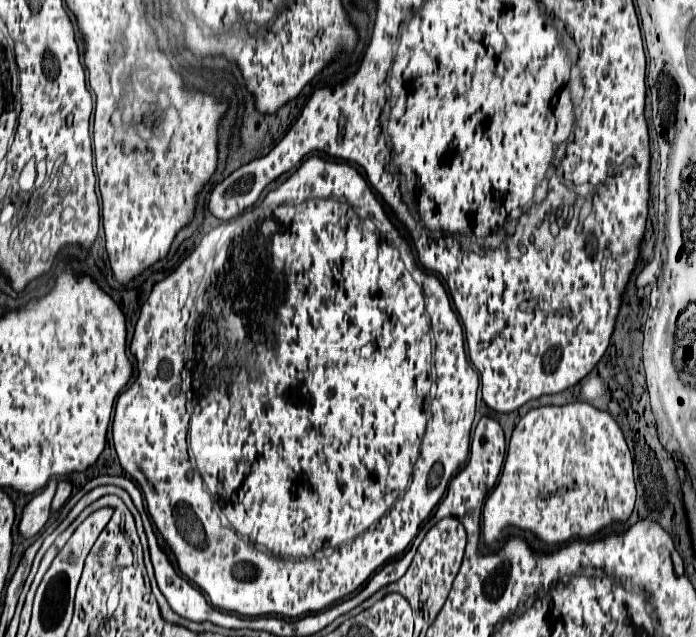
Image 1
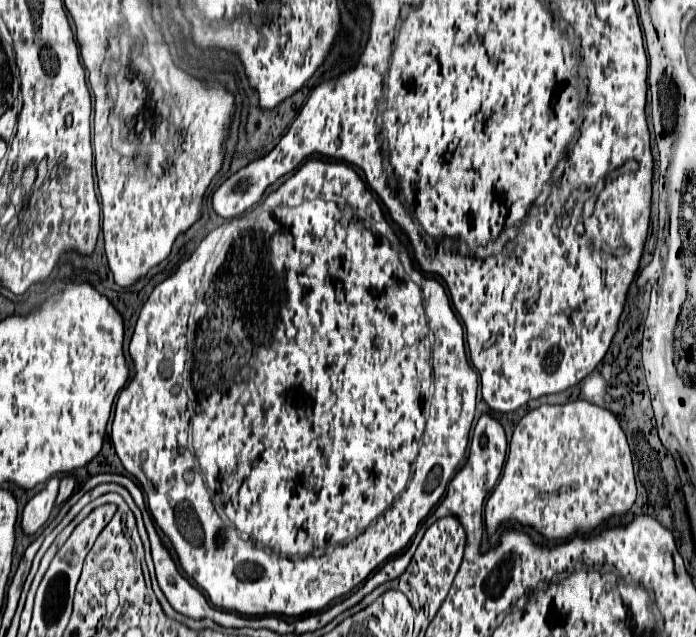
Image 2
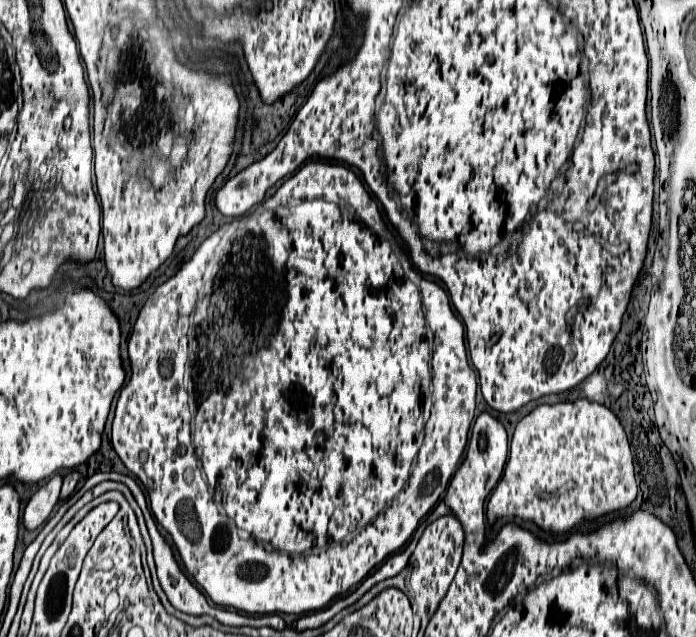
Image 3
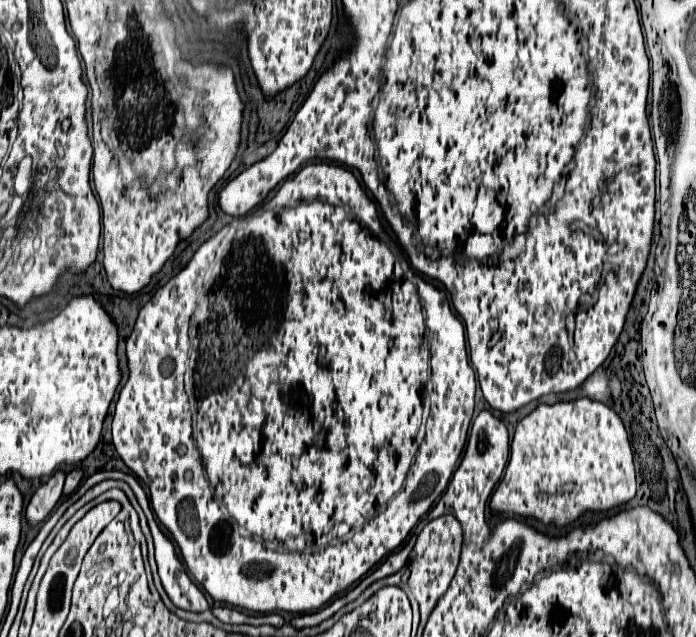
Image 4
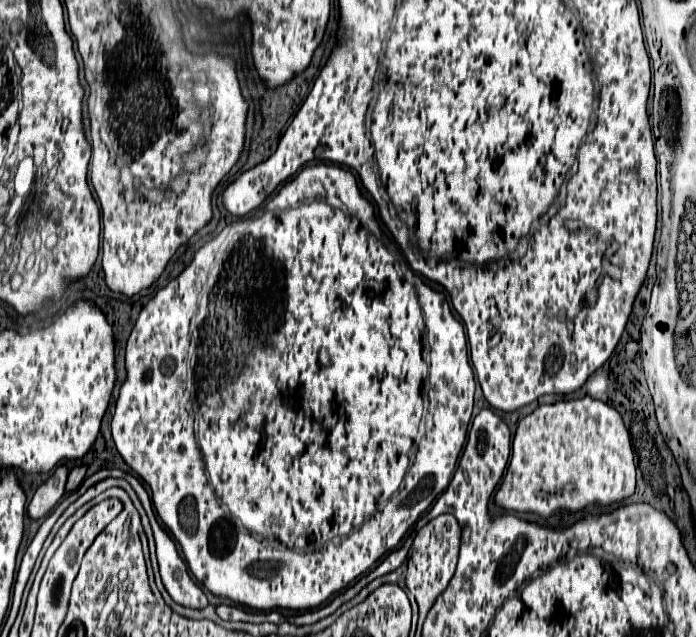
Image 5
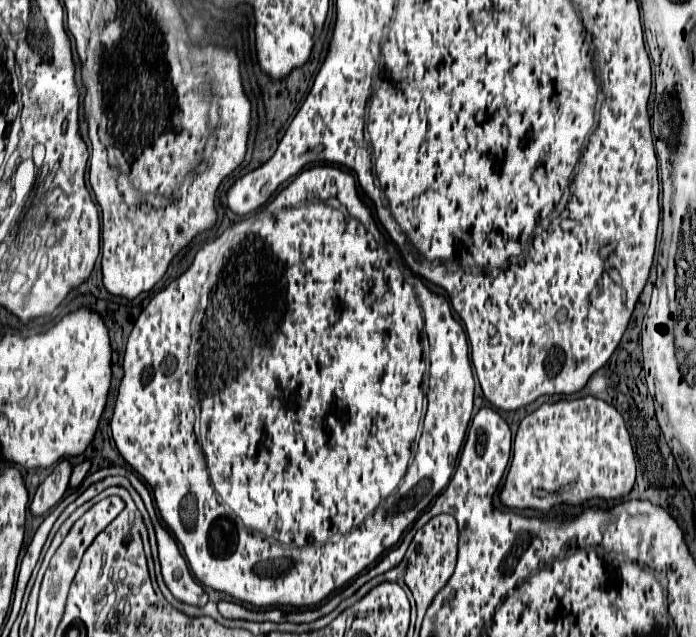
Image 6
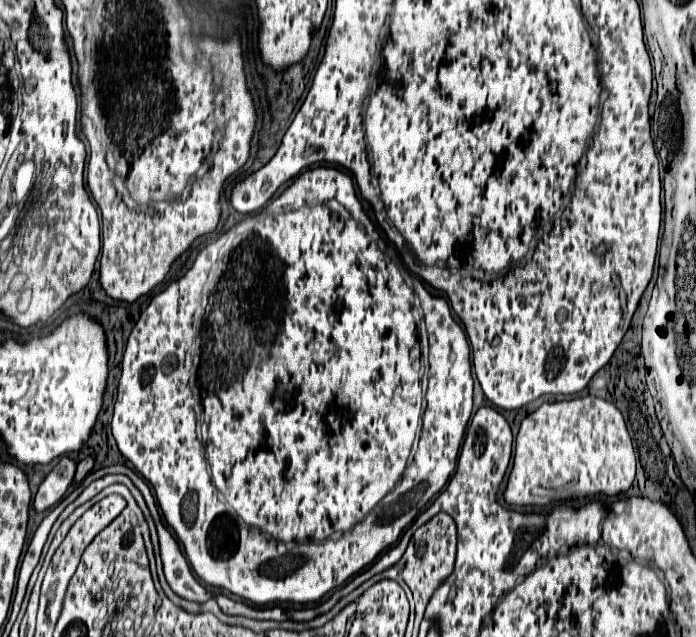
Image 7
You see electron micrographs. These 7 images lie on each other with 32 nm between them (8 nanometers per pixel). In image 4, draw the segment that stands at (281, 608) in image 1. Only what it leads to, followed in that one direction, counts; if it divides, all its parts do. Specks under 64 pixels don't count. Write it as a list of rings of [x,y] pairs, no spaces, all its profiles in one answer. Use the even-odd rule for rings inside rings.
[[[308,164],[298,174],[288,178],[272,200],[262,204],[256,212],[236,218],[204,242],[186,267],[142,306],[134,330],[126,340],[130,374],[128,382],[120,390],[112,420],[116,452],[124,464],[148,486],[150,504],[158,520],[180,546],[190,574],[218,602],[262,614],[278,610],[314,612],[322,608],[330,598],[346,592],[372,566],[376,566],[406,540],[422,514],[426,514],[442,496],[458,468],[473,419],[474,392],[477,387],[476,376],[466,354],[465,327],[452,314],[446,292],[432,288],[432,284],[418,278],[406,266],[402,274],[402,268],[396,264],[396,256],[390,252],[388,244],[375,236],[379,228],[383,228],[380,219],[376,202],[366,196],[350,170],[338,164]],[[218,350],[226,350],[226,358],[222,360],[226,374],[222,374],[222,368],[216,372],[216,356],[220,356]],[[184,383],[192,383],[192,392],[198,402],[196,416],[200,434],[196,432],[196,438],[192,436],[190,393],[185,390]],[[425,413],[430,415],[426,420],[426,436],[422,444],[416,446],[414,439],[423,424],[421,421]]]

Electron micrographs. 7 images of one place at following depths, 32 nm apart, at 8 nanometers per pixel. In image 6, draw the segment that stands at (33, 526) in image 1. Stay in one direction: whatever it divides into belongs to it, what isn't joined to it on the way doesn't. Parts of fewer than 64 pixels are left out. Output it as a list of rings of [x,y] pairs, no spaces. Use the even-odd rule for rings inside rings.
[[[60,460],[60,464],[54,466],[52,474],[36,490],[36,496],[34,496],[32,504],[30,504],[32,514],[40,516],[40,514],[48,512],[50,508],[54,508],[58,500],[62,500],[64,492],[68,490],[72,468],[74,466],[68,460]]]

